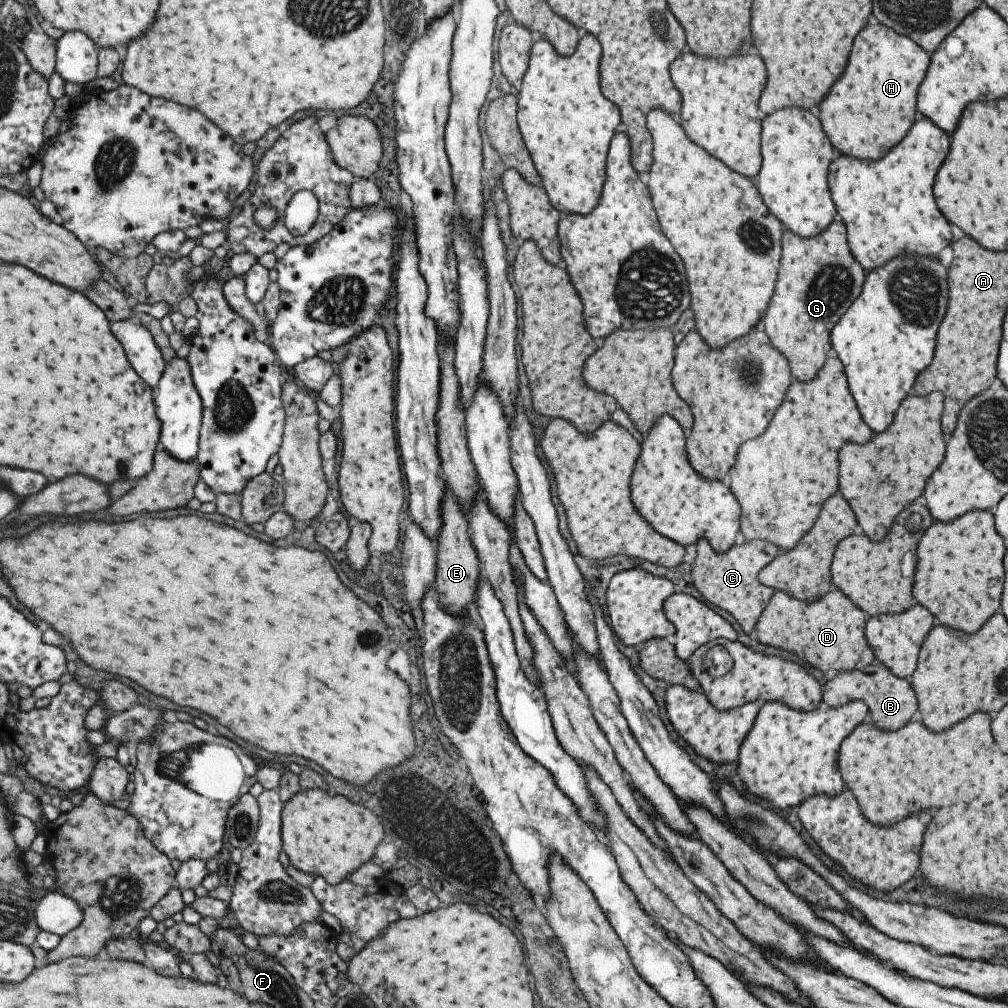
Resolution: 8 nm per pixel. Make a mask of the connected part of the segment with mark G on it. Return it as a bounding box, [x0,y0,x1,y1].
[763,220,866,382]

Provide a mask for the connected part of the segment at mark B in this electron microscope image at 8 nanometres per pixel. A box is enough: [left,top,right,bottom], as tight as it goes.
[822,661,917,732]

